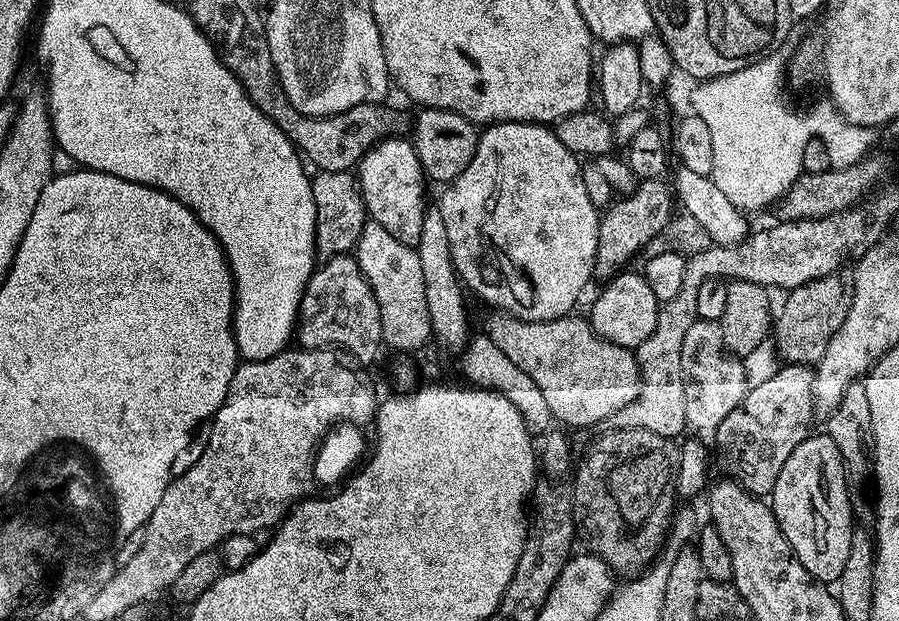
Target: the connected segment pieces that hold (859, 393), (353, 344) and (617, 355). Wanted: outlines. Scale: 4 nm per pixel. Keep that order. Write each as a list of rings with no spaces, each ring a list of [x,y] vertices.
[[[856,379],[845,390],[837,408],[826,417],[826,435],[838,446],[842,454],[844,477],[848,487],[848,501],[852,503],[853,517],[861,525],[872,526],[876,523],[876,505],[874,503],[874,477],[876,459],[874,458],[874,422],[870,419],[870,402],[866,395],[863,379]]]
[[[345,254],[343,256],[327,257],[313,271],[306,290],[300,299],[300,315],[296,322],[294,336],[297,341],[300,339],[298,344],[302,348],[326,348],[329,350],[345,348],[357,360],[357,362],[355,361],[357,365],[368,364],[379,354],[380,348],[382,349],[384,344],[382,314],[378,310],[378,302],[358,266],[355,255]]]
[[[492,310],[484,320],[483,335],[490,338],[514,365],[534,380],[546,398],[552,420],[561,420],[572,428],[592,428],[595,424],[611,421],[614,414],[630,406],[640,393],[640,367],[629,349],[603,340],[587,319],[579,320],[576,314],[560,316],[557,320],[520,320],[509,312]]]

